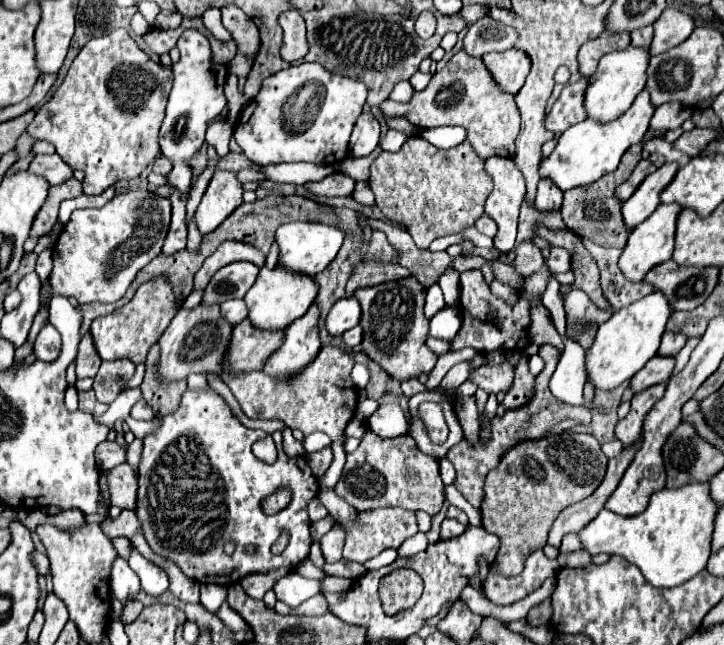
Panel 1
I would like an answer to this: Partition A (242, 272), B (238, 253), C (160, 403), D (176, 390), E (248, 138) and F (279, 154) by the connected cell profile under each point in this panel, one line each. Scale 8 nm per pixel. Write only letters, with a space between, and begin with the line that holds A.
A
B
C D
E F

